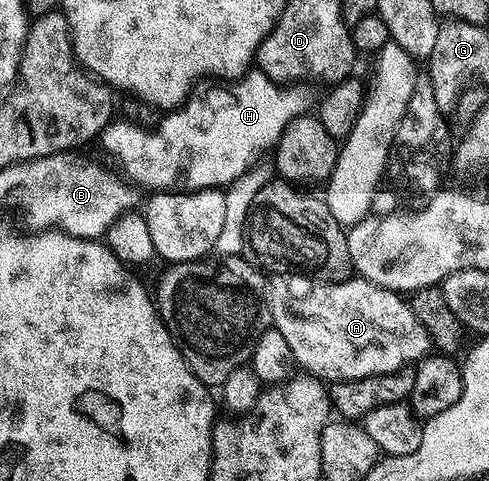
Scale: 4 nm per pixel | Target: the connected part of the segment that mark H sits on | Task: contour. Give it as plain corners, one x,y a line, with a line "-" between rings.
252,68
234,80
200,80
180,105
162,115
163,119
152,130
135,122
113,120
103,130
101,143
108,156
115,158
120,166
122,177
136,187
148,186
151,192
167,192
180,178
187,190
226,188
274,151
281,132
285,132
294,118
312,109
313,98
311,102
311,94
303,86
306,85
280,84
258,68

